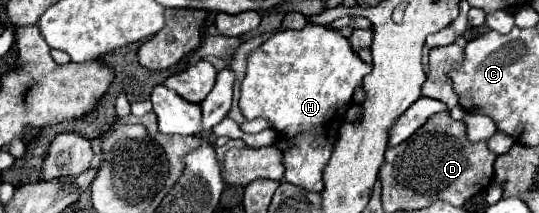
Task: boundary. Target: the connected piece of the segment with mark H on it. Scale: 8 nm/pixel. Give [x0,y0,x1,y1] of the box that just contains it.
[238,25,372,193]

